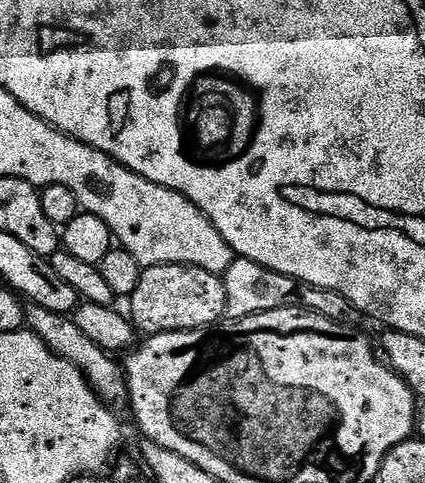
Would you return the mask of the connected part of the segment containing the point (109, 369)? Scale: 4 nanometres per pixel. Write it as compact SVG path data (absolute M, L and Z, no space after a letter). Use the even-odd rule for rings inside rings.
M31 306L26 309L25 324L30 331L41 337L61 359L67 360L83 371L87 383L99 395L100 400L112 402L111 400L126 401L128 399L127 377L120 361L118 364L115 361L118 359L112 353L106 352L101 346L97 346L97 342L92 342L90 338L85 338L85 334L81 334L81 330L75 325L74 319L59 316L44 308Z

